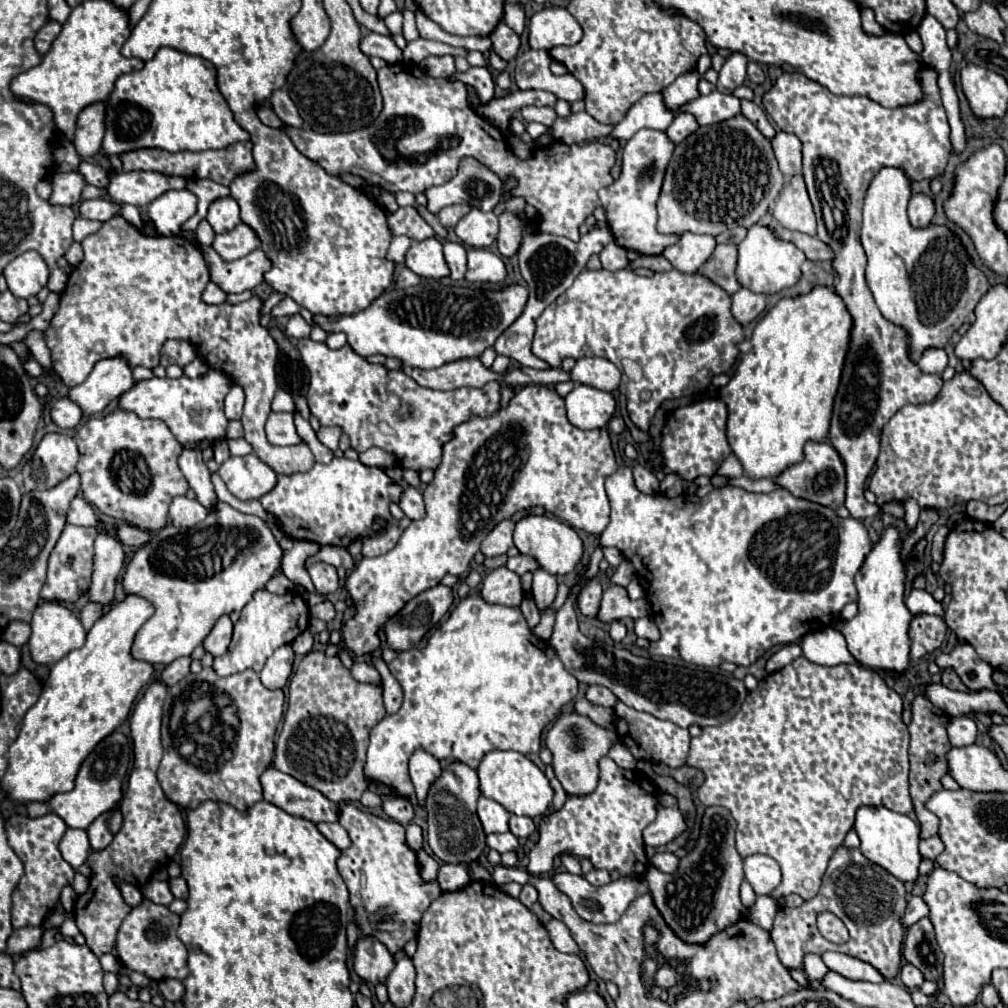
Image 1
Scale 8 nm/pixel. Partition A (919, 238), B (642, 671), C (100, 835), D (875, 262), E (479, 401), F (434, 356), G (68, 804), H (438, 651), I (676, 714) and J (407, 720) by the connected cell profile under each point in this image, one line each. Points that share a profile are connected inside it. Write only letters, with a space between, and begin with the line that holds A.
A D
B I
C
E
F
G
H J

